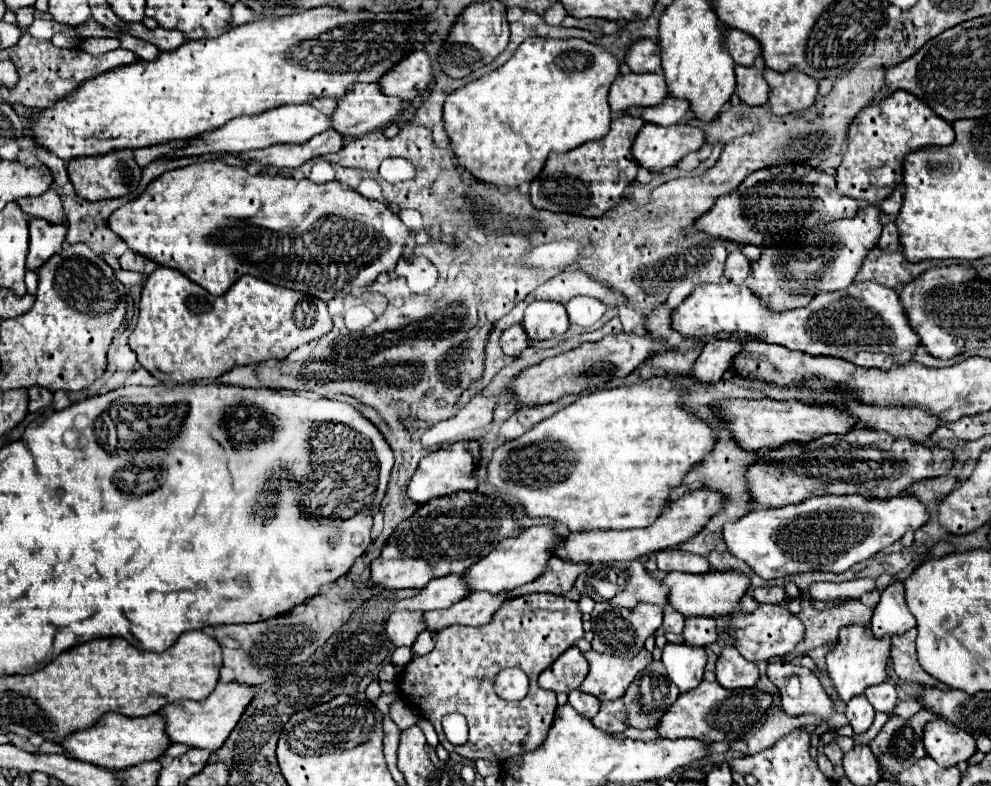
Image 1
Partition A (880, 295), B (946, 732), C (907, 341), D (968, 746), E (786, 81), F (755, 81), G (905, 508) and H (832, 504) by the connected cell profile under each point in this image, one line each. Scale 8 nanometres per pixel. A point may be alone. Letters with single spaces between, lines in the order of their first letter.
A C
B D
E
F
G H

